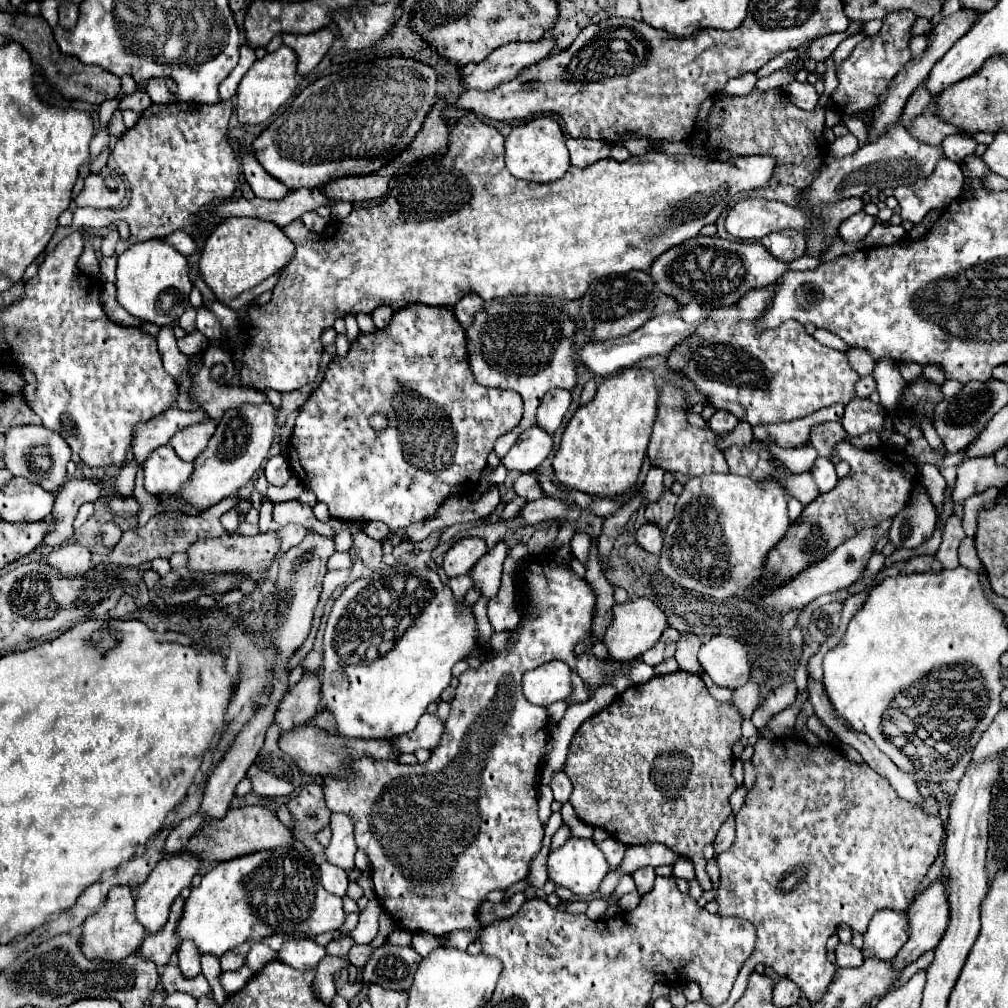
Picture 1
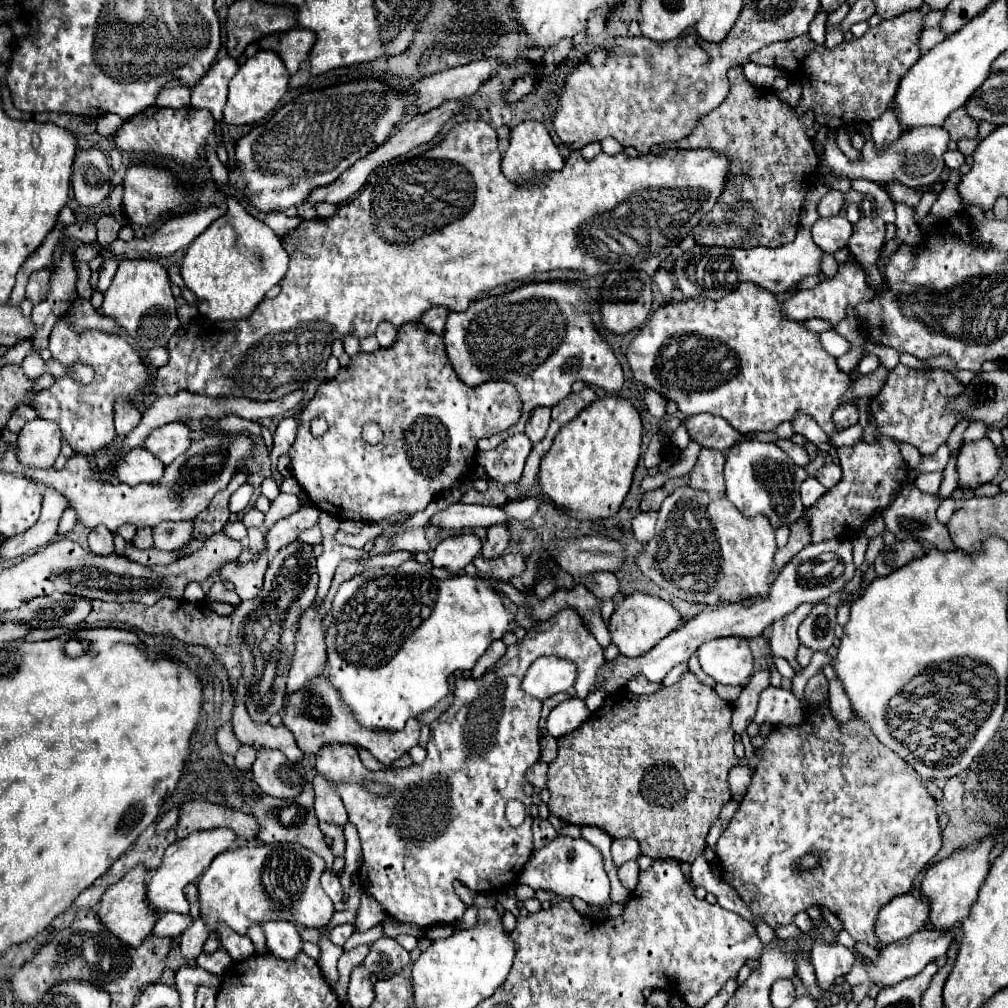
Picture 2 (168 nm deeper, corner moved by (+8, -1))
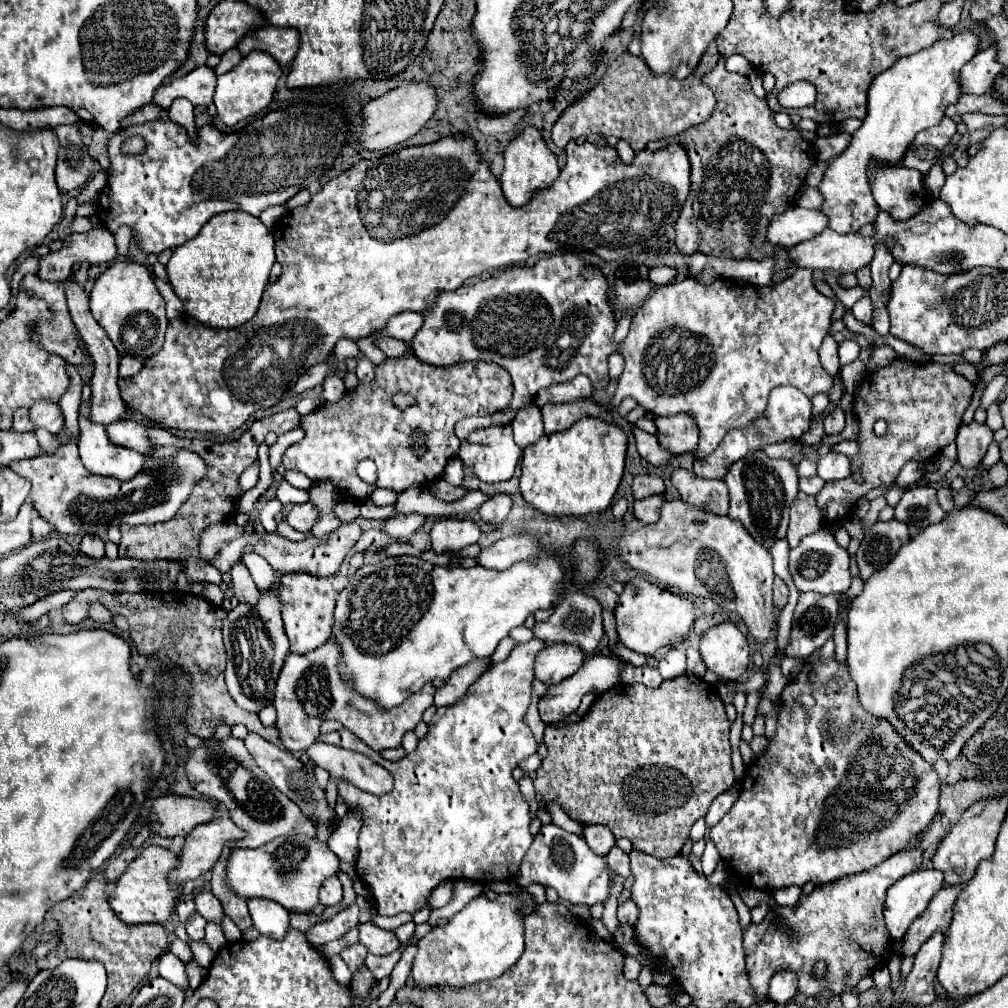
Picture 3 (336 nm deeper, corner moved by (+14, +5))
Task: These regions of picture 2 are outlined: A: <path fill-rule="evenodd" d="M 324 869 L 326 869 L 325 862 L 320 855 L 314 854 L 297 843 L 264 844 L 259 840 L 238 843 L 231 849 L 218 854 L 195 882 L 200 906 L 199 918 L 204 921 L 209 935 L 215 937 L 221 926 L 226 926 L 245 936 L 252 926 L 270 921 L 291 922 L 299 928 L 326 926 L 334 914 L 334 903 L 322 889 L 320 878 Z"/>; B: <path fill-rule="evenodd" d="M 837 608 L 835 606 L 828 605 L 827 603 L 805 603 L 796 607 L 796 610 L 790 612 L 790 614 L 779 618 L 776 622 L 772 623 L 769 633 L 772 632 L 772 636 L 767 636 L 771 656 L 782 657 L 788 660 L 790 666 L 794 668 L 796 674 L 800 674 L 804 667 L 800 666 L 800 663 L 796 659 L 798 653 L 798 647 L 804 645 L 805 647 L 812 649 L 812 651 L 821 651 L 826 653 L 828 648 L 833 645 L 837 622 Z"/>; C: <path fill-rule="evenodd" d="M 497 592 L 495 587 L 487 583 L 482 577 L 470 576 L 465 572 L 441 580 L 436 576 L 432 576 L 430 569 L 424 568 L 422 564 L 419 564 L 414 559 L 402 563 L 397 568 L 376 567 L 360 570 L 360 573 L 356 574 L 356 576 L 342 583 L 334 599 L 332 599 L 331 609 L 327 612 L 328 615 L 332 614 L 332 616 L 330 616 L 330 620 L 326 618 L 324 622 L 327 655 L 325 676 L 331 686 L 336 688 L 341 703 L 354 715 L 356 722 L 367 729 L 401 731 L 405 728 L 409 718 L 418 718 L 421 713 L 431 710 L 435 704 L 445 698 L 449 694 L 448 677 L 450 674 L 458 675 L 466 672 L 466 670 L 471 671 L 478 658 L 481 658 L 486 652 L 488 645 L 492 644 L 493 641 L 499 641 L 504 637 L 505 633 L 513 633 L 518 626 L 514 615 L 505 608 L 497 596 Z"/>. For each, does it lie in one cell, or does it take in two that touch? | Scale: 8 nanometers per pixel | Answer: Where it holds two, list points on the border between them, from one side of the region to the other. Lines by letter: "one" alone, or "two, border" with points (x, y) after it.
A: one
B: two, border (814, 604), (797, 628), (796, 633), (801, 644)
C: one

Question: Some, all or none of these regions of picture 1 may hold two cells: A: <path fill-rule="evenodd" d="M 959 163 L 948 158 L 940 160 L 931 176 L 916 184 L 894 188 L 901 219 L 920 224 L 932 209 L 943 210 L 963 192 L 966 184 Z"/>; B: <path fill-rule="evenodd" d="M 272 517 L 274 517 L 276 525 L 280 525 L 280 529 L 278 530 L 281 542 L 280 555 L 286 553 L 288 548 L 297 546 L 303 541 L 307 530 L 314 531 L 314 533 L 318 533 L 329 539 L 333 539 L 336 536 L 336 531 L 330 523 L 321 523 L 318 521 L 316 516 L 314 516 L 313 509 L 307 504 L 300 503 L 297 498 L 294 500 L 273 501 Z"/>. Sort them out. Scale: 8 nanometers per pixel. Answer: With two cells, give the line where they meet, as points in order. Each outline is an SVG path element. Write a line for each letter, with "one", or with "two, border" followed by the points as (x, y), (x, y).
A: one
B: two, border (280, 528), (290, 522), (294, 522), (301, 524), (307, 529)

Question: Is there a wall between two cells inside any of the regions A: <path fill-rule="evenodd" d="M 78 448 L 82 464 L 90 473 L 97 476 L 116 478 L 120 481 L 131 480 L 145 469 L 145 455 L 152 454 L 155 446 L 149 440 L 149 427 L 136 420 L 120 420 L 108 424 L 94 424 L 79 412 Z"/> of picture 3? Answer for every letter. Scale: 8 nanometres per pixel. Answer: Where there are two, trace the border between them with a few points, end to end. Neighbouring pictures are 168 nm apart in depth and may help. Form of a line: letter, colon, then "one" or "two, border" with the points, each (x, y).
A: two, border (105, 426), (105, 433), (113, 443), (130, 447), (144, 455)

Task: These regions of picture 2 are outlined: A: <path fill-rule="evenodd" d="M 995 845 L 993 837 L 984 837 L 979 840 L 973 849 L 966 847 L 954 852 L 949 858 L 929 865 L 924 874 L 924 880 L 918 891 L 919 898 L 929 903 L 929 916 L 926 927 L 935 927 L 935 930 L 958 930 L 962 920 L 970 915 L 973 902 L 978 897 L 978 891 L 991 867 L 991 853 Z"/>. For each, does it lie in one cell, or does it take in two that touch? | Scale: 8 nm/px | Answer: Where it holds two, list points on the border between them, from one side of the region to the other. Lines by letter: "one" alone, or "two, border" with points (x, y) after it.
A: one

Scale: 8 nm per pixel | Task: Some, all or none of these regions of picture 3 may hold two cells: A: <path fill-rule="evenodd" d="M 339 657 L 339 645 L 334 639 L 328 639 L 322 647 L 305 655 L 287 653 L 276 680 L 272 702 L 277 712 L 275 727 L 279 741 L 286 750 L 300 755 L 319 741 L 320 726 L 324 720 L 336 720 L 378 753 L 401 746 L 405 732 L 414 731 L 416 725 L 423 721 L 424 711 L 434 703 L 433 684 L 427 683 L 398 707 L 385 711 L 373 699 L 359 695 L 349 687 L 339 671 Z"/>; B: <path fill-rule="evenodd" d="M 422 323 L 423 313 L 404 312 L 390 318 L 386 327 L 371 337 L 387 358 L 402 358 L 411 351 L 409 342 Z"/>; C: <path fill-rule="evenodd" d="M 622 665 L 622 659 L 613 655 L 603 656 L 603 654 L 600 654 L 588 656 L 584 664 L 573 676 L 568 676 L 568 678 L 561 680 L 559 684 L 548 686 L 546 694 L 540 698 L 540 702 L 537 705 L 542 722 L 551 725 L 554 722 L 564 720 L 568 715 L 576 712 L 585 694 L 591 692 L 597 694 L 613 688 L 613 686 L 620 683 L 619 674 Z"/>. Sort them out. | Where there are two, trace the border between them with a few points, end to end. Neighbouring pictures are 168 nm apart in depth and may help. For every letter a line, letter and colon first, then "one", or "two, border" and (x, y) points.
A: one
B: two, border (377, 333), (378, 337), (393, 336), (408, 343)
C: one

